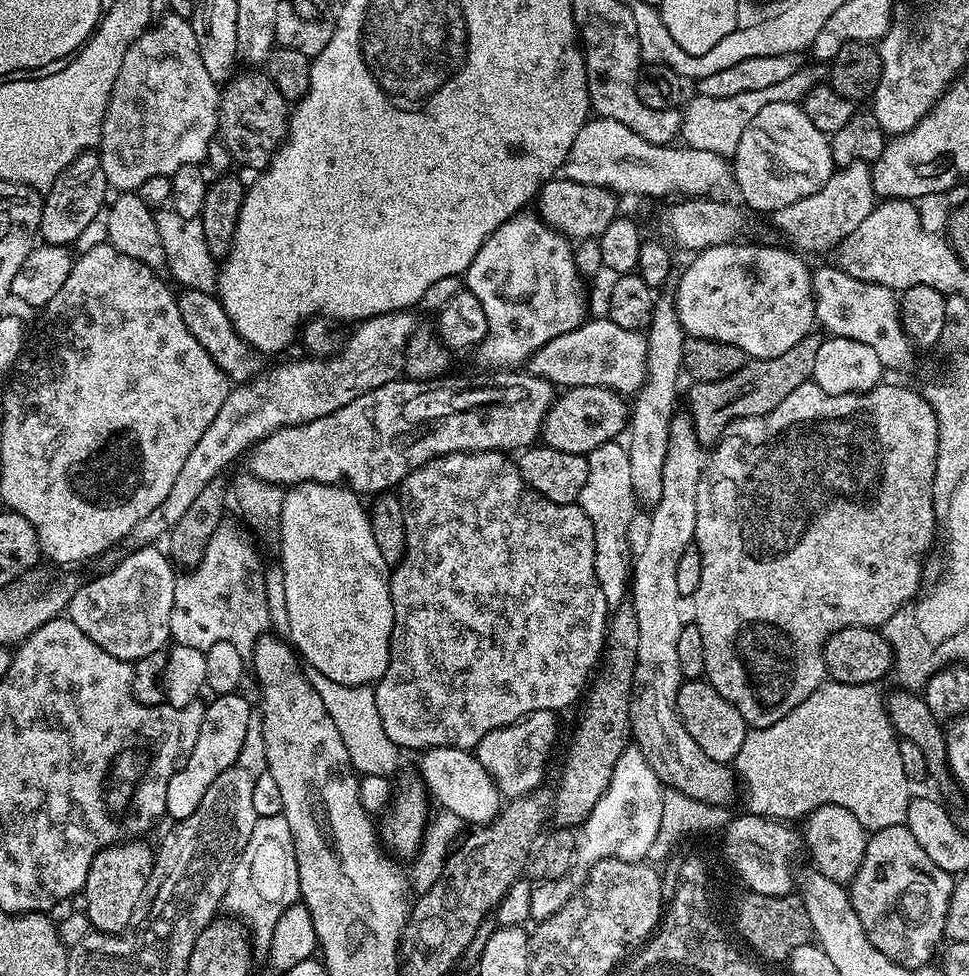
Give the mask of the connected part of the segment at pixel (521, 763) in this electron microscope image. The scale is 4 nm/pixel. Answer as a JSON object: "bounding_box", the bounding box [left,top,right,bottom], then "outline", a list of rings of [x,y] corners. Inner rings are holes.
{"bounding_box":[476,710,560,800],"outline":[[[553,710],[532,712],[516,724],[490,730],[490,734],[486,734],[486,738],[476,744],[476,758],[496,783],[501,797],[516,800],[545,783],[544,771],[548,768],[548,759],[552,756],[552,747],[555,746],[556,735],[560,732],[556,716],[557,713]]]}

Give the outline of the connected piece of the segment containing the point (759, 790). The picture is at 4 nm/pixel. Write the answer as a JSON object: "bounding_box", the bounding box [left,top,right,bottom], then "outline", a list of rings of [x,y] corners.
{"bounding_box":[734,682,910,830],"outline":[[[825,682],[821,684],[818,690],[814,690],[814,694],[810,694],[810,698],[806,698],[806,702],[794,706],[794,710],[790,710],[790,714],[786,714],[786,718],[774,722],[774,726],[749,730],[742,742],[742,750],[738,750],[736,755],[734,771],[739,783],[743,787],[744,784],[748,787],[745,792],[743,789],[742,800],[744,796],[745,802],[749,804],[747,807],[750,809],[750,812],[758,816],[771,817],[776,821],[800,822],[818,806],[833,804],[834,806],[842,806],[846,810],[850,810],[850,814],[854,814],[854,818],[858,818],[858,822],[862,822],[862,826],[866,830],[903,824],[910,799],[910,791],[908,792],[910,781],[907,774],[902,770],[900,740],[897,737],[896,729],[893,728],[888,717],[885,697],[882,694],[880,697],[878,689],[879,687],[876,684],[837,684],[835,682]]]}

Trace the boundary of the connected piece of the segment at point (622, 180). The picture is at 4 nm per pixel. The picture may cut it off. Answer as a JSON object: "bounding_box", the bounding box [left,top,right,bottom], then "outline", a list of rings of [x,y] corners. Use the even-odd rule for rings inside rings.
{"bounding_box":[562,118,732,198],"outline":[[[590,118],[574,138],[562,172],[567,179],[584,183],[586,186],[604,187],[622,196],[634,194],[650,198],[662,198],[674,194],[688,198],[700,198],[715,193],[712,191],[724,185],[727,180],[729,183],[732,176],[731,165],[725,157],[709,151],[694,150],[687,146],[676,147],[677,145],[674,144],[663,145],[647,142],[641,135],[635,134],[613,119]]]}

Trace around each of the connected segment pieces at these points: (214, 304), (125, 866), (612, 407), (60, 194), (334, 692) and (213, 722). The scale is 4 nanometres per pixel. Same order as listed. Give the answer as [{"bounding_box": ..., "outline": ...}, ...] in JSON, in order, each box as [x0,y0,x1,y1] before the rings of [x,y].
[{"bounding_box":[176,287,265,382],"outline":[[[185,287],[176,296],[176,305],[178,314],[182,314],[182,322],[186,322],[186,330],[190,330],[190,334],[194,334],[198,342],[202,342],[202,350],[206,350],[206,354],[214,358],[214,362],[226,373],[229,381],[247,382],[260,375],[265,367],[265,357],[251,348],[238,334],[238,330],[234,330],[226,310],[213,293]]]},{"bounding_box":[82,839,156,934],"outline":[[[138,839],[112,844],[109,848],[102,849],[90,862],[82,893],[82,908],[95,931],[115,934],[123,932],[133,923],[140,908],[142,894],[152,877],[152,867],[156,864],[153,845],[144,843],[148,842]]]},{"bounding_box":[543,386,630,456],"outline":[[[578,386],[561,391],[544,419],[543,443],[554,450],[566,450],[566,454],[587,456],[603,443],[615,441],[619,432],[629,427],[630,404],[624,400],[627,399],[621,393],[602,386]]]},{"bounding_box":[39,153,110,245],"outline":[[[84,153],[75,159],[46,190],[40,210],[39,237],[47,244],[73,245],[83,229],[105,207],[110,189],[105,170],[97,153]]]},{"bounding_box":[310,672,401,777],"outline":[[[312,672],[310,676],[312,689],[322,698],[326,706],[326,714],[334,718],[334,726],[338,726],[338,734],[342,734],[342,742],[346,746],[346,754],[350,754],[350,762],[361,777],[380,775],[391,777],[392,771],[400,764],[401,749],[390,742],[386,729],[382,727],[382,718],[378,714],[378,702],[375,691],[368,686],[342,686],[338,682],[330,682],[320,672]]]},{"bounding_box":[166,692,254,822],"outline":[[[224,692],[217,700],[207,701],[202,718],[202,730],[198,730],[198,742],[194,742],[194,750],[184,759],[180,769],[170,778],[170,786],[166,786],[166,813],[173,821],[179,822],[190,818],[194,810],[198,810],[198,802],[202,802],[202,794],[210,790],[210,782],[222,774],[238,758],[242,751],[242,742],[246,742],[246,726],[250,726],[250,718],[254,708],[248,705],[244,696],[236,692]]]}]

